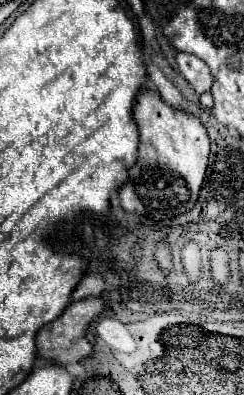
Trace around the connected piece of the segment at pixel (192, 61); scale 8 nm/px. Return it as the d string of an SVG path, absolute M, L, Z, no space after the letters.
M179 52L175 60L177 60L177 66L179 66L181 74L185 76L185 80L193 86L193 90L195 90L197 94L205 94L205 92L211 90L213 78L211 78L209 66L207 66L201 58L197 58L197 56L193 56L193 54Z

